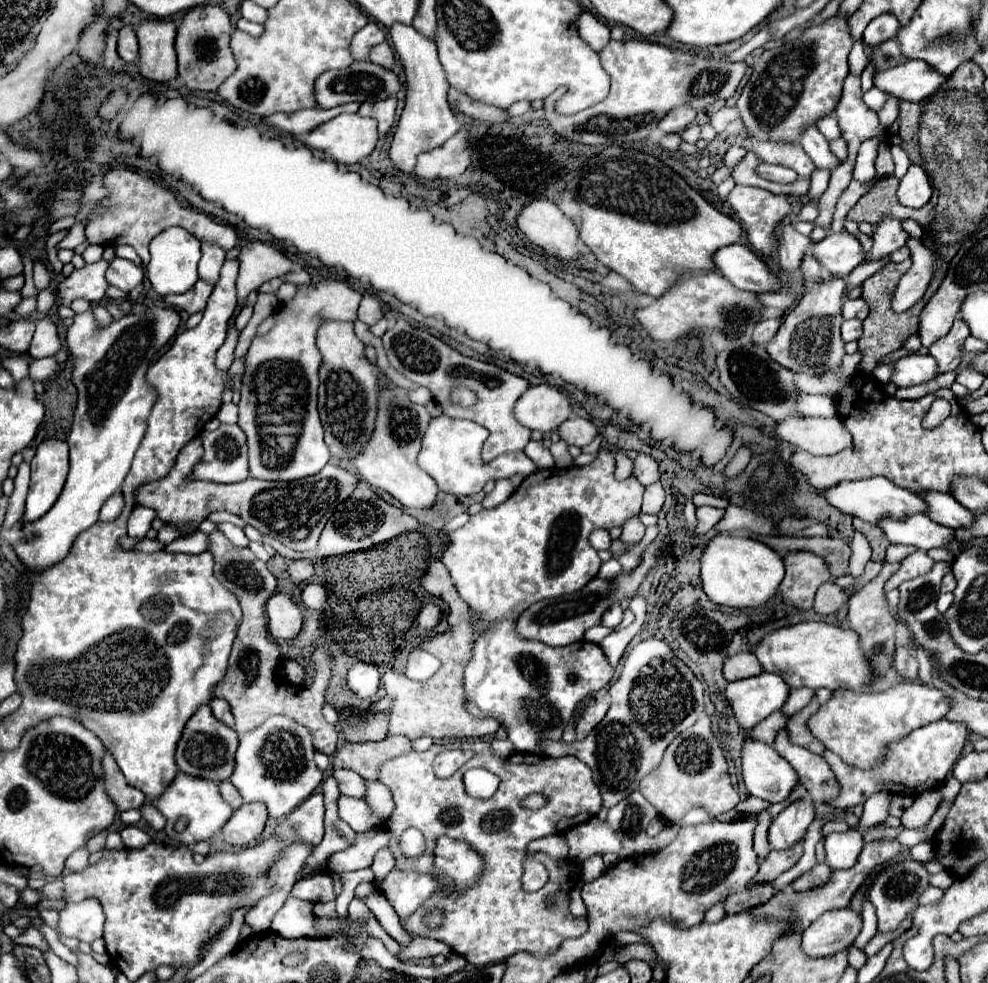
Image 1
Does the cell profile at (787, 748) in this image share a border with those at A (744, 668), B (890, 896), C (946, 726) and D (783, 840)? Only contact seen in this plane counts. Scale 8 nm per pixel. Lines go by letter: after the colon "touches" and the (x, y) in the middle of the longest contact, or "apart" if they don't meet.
A: apart
B: apart
C: touches (835, 777)
D: touches (812, 800)

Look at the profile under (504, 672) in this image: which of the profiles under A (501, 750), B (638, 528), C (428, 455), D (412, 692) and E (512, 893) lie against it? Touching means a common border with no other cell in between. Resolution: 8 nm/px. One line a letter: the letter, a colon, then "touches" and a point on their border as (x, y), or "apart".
A: touches (512, 744)
B: touches (629, 517)
C: touches (531, 473)
D: touches (464, 687)
E: touches (529, 753)

